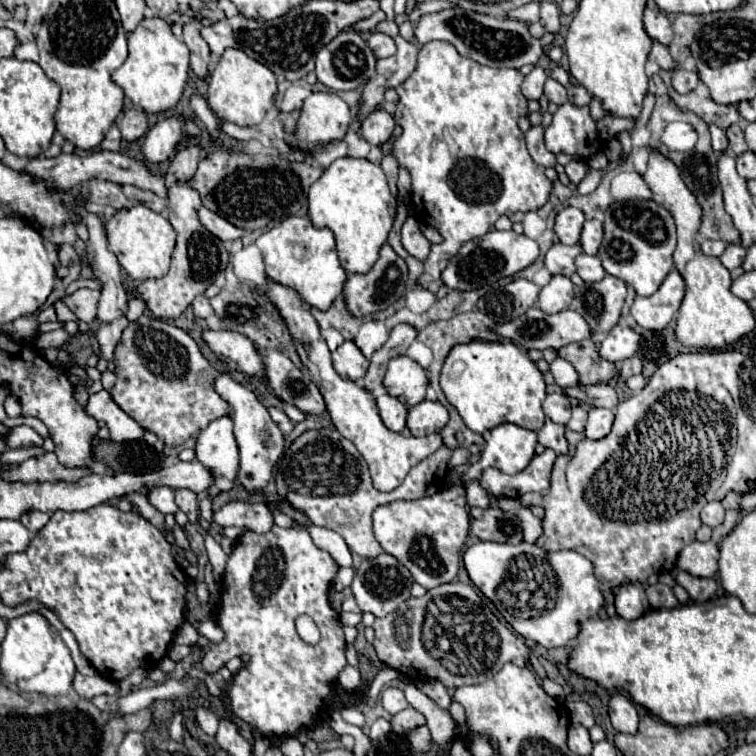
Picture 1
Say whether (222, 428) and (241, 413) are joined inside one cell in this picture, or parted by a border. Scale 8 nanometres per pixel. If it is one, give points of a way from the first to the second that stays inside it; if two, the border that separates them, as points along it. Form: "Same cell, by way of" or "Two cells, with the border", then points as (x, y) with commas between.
Two cells, with the border (230, 415), (232, 417), (232, 420), (234, 421), (234, 436), (236, 437), (238, 448), (240, 449), (240, 469), (237, 481)

